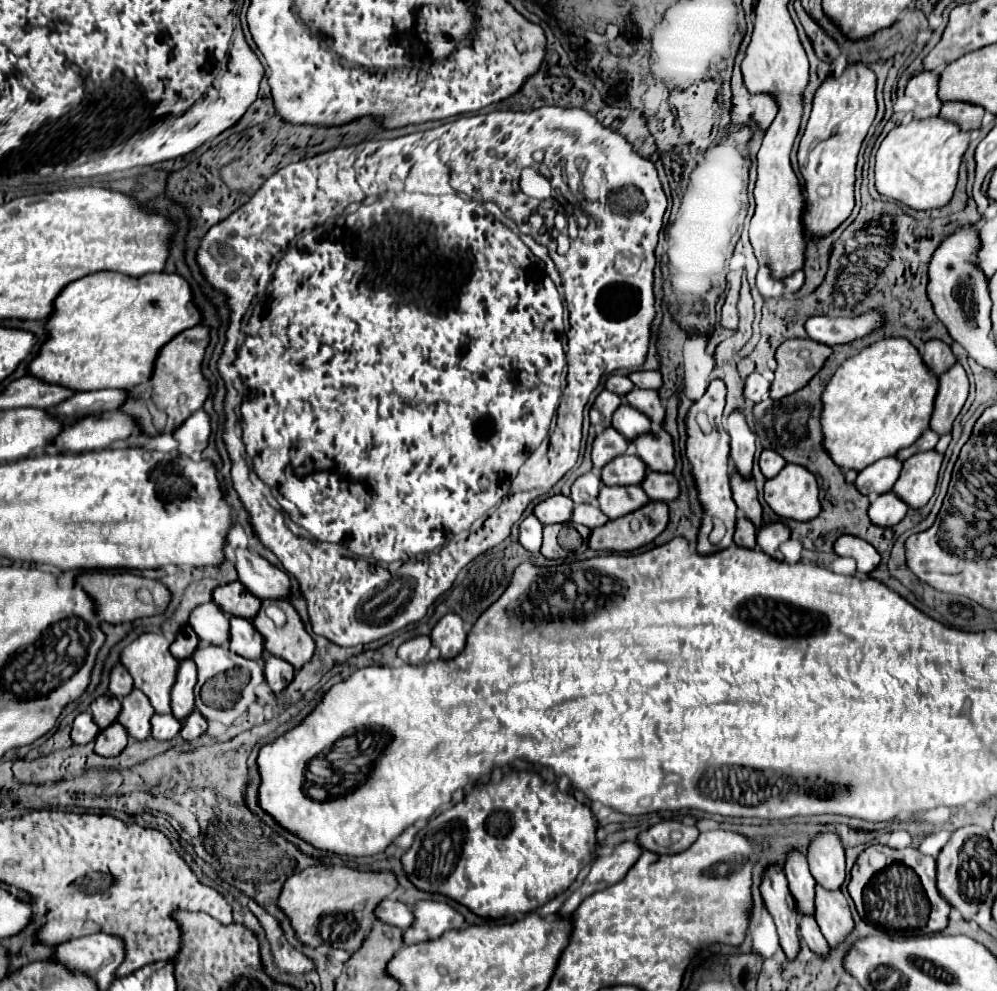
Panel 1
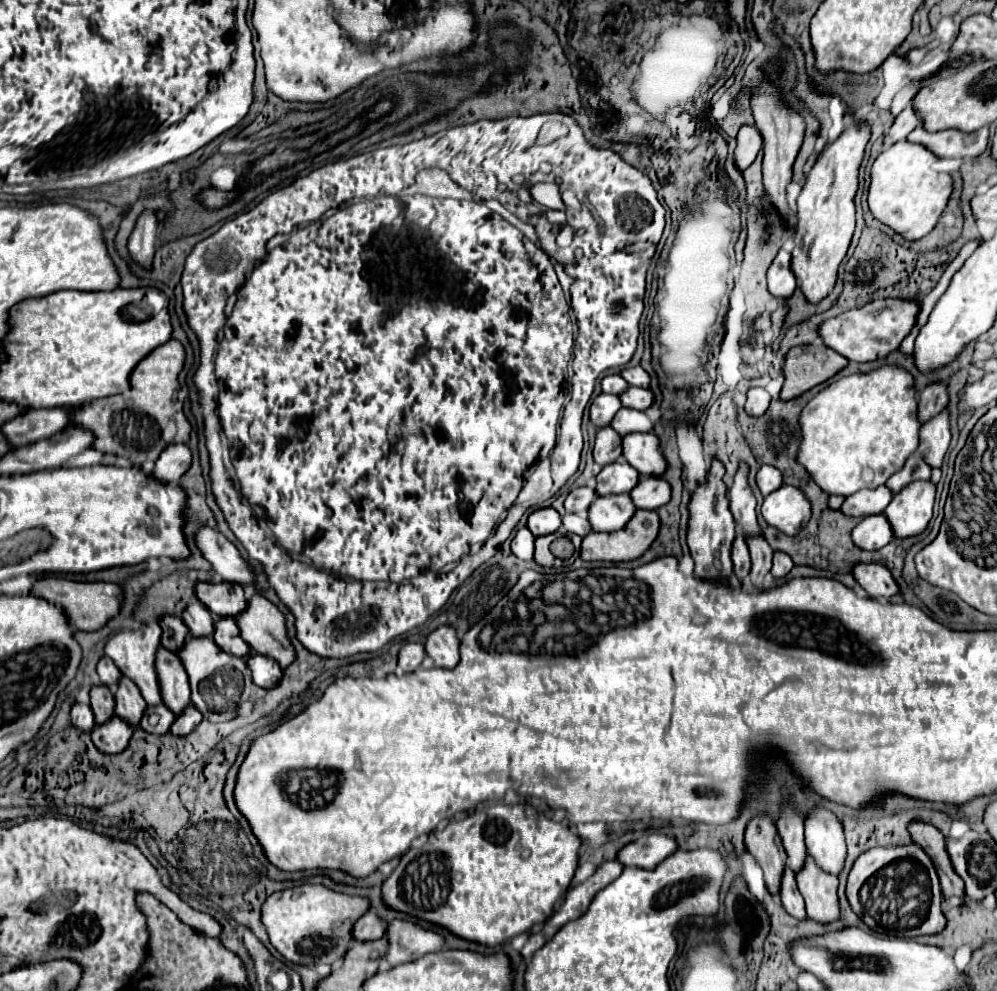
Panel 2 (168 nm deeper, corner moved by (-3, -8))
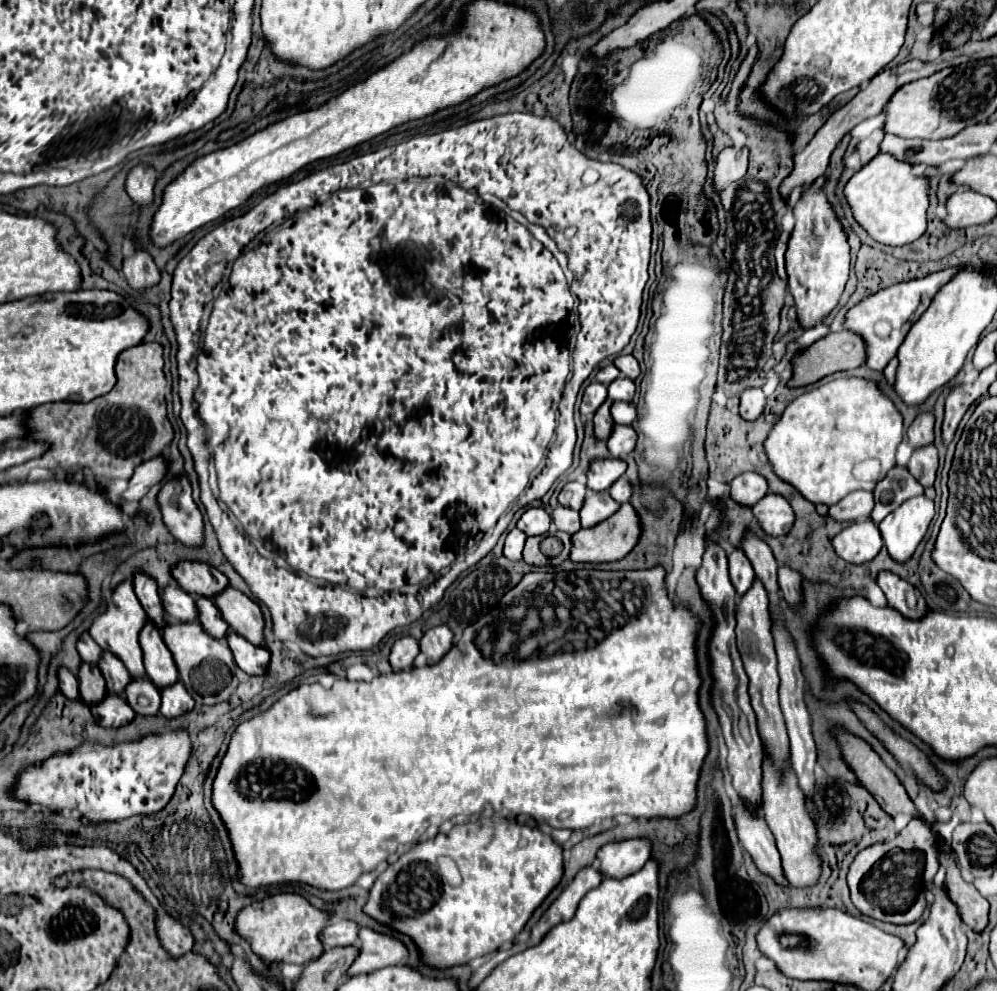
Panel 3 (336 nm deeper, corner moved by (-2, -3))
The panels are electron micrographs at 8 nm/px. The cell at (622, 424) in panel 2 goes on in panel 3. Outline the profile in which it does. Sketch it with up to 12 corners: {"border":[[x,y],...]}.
{"border":[[613,402],[615,424],[631,426],[637,408],[631,402]]}

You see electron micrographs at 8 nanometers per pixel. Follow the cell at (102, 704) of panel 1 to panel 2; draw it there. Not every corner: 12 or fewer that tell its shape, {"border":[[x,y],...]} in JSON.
{"border":[[94,685],[90,707],[102,725],[114,715],[114,695],[106,685]]}

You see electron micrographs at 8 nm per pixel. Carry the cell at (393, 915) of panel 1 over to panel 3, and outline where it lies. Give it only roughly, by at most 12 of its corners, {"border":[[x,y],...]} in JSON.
{"border":[[335,920],[321,940],[327,948],[351,946],[359,936],[359,924]]}

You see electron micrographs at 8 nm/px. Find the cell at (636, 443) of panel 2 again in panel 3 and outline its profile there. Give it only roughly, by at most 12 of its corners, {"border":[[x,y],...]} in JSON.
{"border":[[615,424],[609,450],[615,458],[633,454],[637,432]]}

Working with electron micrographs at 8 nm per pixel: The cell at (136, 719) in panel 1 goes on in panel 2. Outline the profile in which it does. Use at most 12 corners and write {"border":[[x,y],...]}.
{"border":[[128,677],[118,681],[116,715],[138,727],[148,705]]}

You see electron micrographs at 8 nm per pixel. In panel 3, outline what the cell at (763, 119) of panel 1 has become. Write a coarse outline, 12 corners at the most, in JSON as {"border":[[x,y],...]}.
{"border":[[747,150],[719,152],[713,186],[717,192],[743,178]]}

